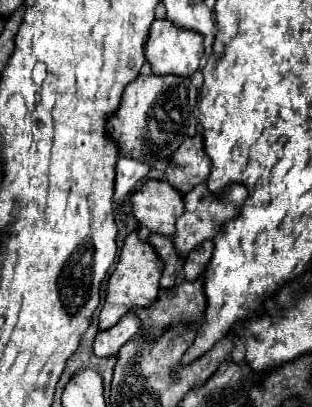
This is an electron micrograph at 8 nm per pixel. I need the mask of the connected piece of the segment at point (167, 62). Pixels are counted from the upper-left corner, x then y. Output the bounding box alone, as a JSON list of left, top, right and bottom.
[145,19,203,75]

